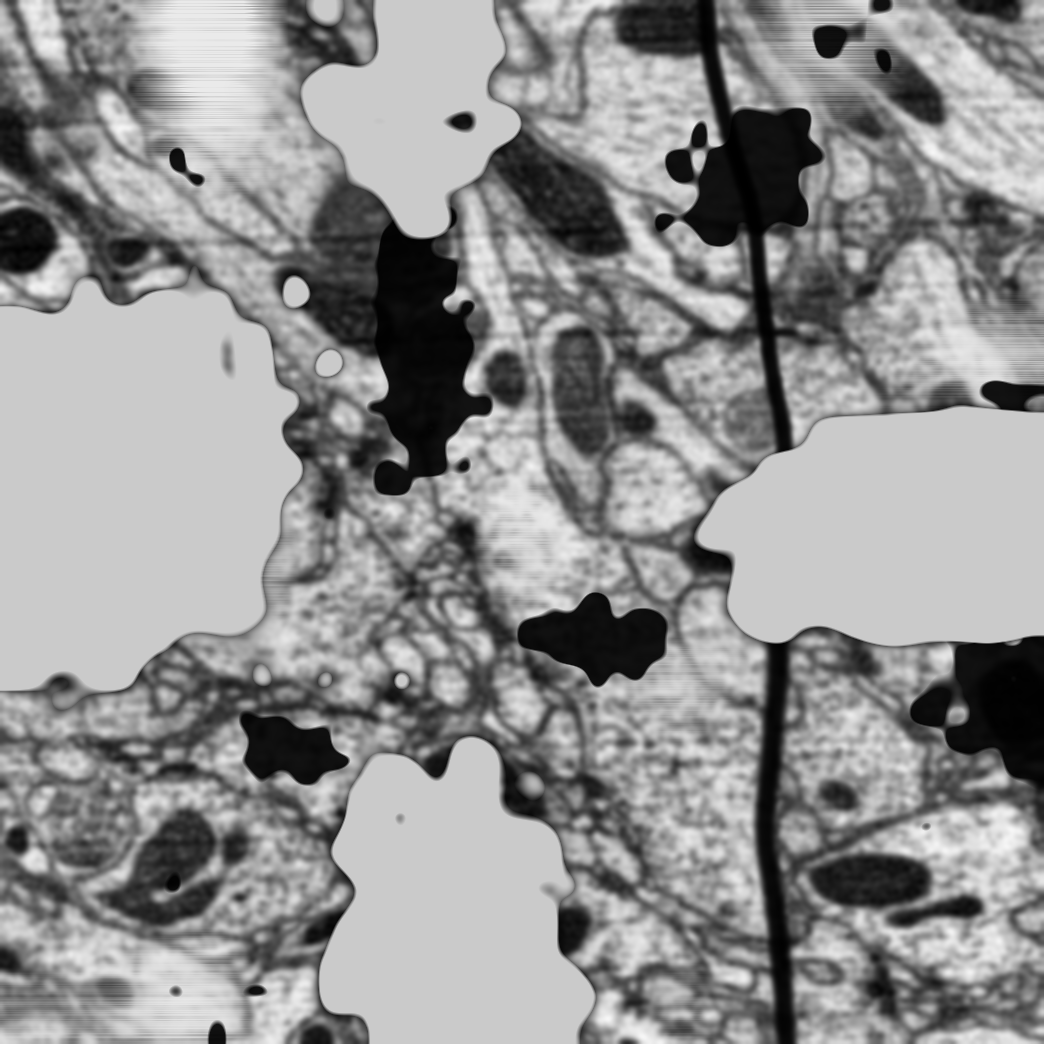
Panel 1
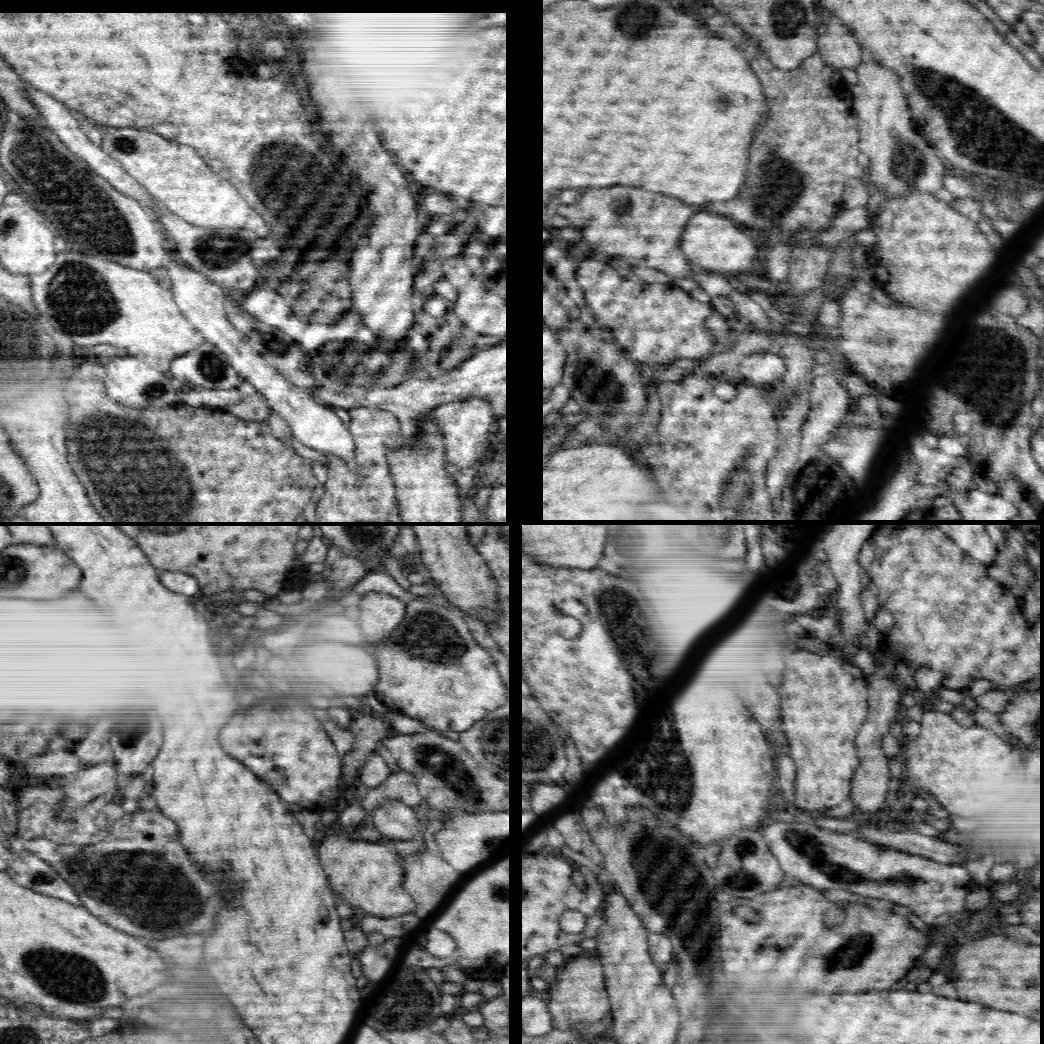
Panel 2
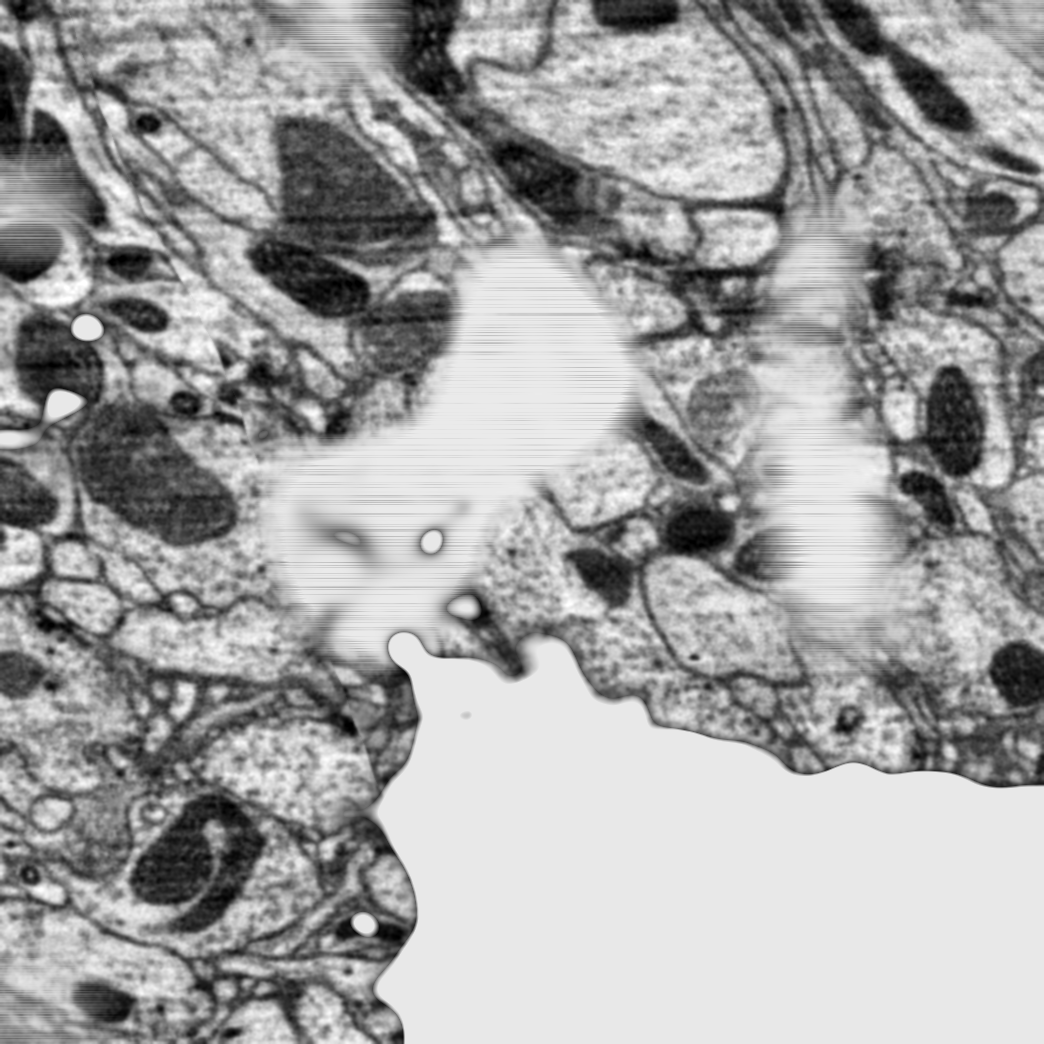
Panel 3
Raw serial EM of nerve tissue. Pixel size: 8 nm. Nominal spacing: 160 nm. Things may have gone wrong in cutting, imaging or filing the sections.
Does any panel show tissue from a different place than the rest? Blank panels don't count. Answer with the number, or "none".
none

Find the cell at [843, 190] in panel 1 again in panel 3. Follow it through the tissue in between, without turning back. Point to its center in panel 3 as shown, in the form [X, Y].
[844, 126]

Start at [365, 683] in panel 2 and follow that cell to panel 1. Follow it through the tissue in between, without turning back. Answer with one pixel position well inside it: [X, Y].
[398, 650]

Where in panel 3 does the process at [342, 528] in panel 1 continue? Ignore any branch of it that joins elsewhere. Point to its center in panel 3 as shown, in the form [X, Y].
[252, 645]

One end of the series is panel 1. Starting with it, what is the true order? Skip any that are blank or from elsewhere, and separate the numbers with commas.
1, 3, 2

